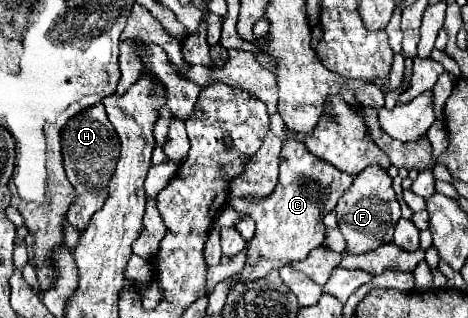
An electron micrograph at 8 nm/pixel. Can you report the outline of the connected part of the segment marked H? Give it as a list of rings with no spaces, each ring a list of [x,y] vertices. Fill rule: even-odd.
[[[99,101],[97,105],[85,109],[83,113],[75,115],[61,133],[61,147],[63,147],[63,165],[69,183],[75,189],[75,201],[67,211],[67,219],[71,225],[75,225],[79,231],[85,229],[91,215],[101,209],[105,203],[105,185],[109,185],[109,177],[117,165],[117,153],[119,153],[119,141],[117,133],[107,119],[105,107]]]

